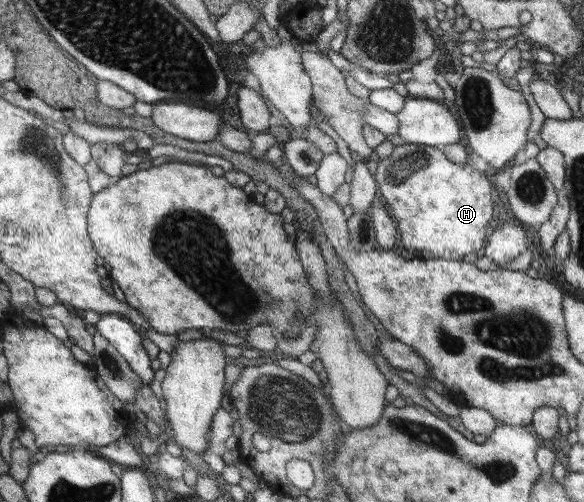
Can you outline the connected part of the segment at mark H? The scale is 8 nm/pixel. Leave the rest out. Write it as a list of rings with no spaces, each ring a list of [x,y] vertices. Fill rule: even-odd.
[[[404,143],[393,146],[389,156],[381,159],[372,173],[376,181],[378,196],[383,203],[387,203],[393,219],[398,221],[396,230],[399,231],[401,248],[417,249],[425,257],[437,257],[444,260],[459,260],[466,256],[472,259],[473,254],[485,245],[487,225],[491,225],[491,195],[489,183],[481,177],[481,173],[469,165],[461,166],[449,161],[441,149]]]

